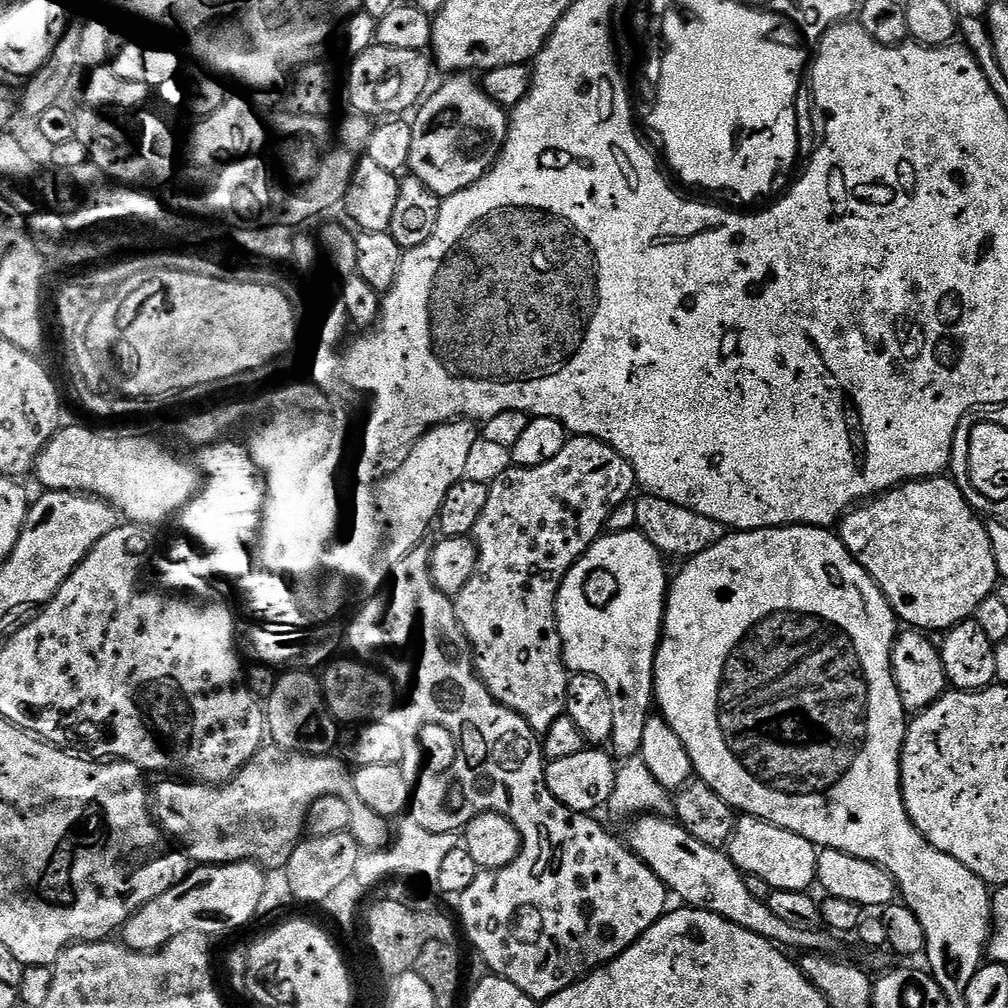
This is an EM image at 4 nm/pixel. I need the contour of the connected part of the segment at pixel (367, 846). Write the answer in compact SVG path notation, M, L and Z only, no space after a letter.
M275 746L261 747L250 762L236 777L227 784L198 784L185 782L180 778L164 778L150 796L150 807L153 817L161 829L169 837L181 840L183 851L189 861L200 866L210 864L259 864L265 870L271 868L287 869L290 854L294 854L296 845L305 835L304 820L308 816L308 807L318 798L333 796L342 798L346 806L350 806L352 819L351 833L360 843L364 852L379 852L387 848L393 839L394 832L385 817L374 814L366 802L358 798L354 790L352 772L349 765L339 755L303 756L300 752L288 752L285 748Z

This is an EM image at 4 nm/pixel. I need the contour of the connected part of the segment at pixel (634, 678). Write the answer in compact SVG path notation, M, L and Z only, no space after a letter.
M639 530L611 532L601 535L600 539L594 541L588 551L580 557L575 566L566 574L566 578L560 587L560 593L556 599L556 621L560 631L560 641L564 647L564 663L568 665L569 673L590 674L610 690L610 703L614 709L614 730L610 741L610 752L617 761L623 762L632 756L640 755L642 746L642 733L646 730L646 722L654 714L654 693L656 690L656 652L660 648L660 637L664 630L664 606L668 603L668 586L670 583L670 572L664 569L665 557L655 548L650 538L643 535Z

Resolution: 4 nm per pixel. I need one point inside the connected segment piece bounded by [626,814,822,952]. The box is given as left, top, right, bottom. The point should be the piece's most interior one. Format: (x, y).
(702, 877)

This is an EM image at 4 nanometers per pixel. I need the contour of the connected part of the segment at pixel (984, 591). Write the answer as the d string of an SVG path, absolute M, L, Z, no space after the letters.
M939 475L926 480L909 480L899 488L882 492L853 507L844 513L838 535L849 554L880 587L896 612L897 621L904 623L905 620L908 623L905 625L916 630L943 633L955 624L975 617L977 606L996 591L998 577L994 550L985 521L976 516L979 516L977 509L968 505L955 480Z

